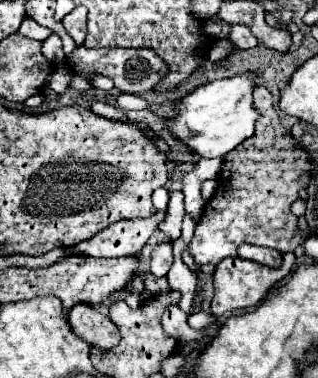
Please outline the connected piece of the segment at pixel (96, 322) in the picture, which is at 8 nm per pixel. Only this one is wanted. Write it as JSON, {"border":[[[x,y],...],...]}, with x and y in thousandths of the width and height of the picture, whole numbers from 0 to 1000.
{"border":[[[245,804],[214,831],[226,873],[258,889],[283,915],[314,915],[327,926],[371,910],[371,868],[352,857],[340,836],[308,825],[296,810]]]}

